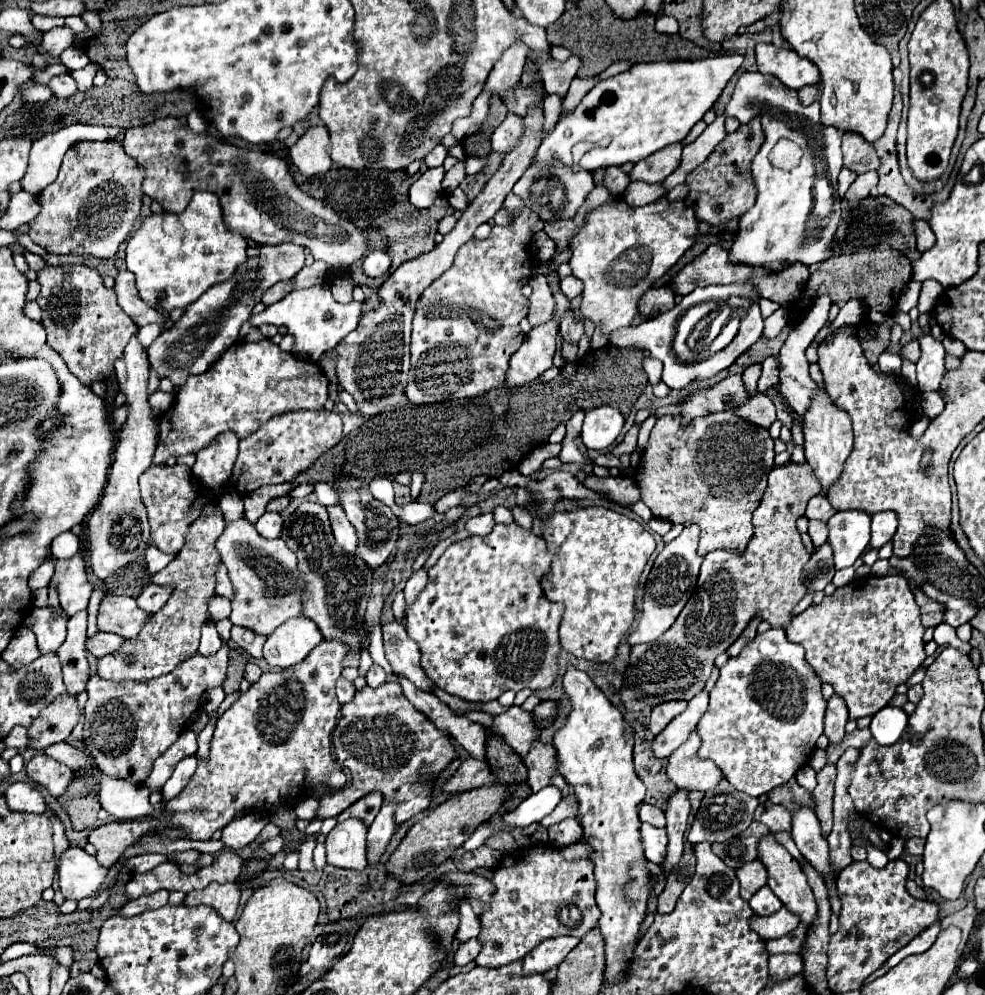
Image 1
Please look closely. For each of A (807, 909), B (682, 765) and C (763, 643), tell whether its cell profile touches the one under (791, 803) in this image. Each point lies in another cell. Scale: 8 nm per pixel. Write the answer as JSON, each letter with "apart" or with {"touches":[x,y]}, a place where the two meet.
{"A":"apart","B":"apart","C":{"touches":[780,785]}}

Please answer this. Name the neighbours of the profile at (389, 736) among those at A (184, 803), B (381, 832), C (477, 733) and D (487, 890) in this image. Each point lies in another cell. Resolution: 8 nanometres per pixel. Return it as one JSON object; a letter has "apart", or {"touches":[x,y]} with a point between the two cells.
{"A":{"touches":[331,739]},"B":{"touches":[394,810]},"C":{"touches":[421,712]},"D":"apart"}

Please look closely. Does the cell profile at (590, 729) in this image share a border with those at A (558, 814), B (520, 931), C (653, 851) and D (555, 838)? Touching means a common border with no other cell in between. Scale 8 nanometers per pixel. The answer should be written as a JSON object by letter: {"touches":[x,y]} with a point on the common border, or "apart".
{"A":{"touches":[576,799]},"B":{"touches":[595,892]},"C":{"touches":[641,841]},"D":{"touches":[581,826]}}

